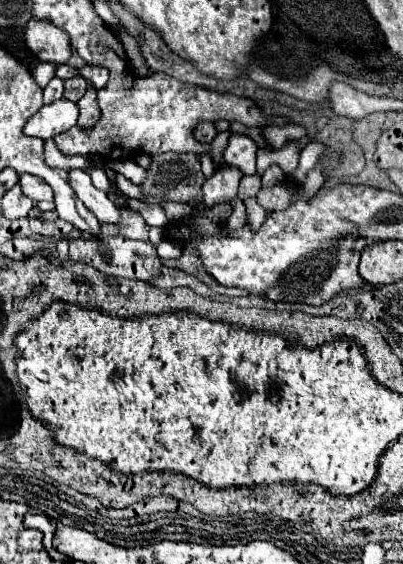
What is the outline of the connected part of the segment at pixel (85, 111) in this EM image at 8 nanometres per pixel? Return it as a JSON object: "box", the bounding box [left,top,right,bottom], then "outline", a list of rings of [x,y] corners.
{"box":[77,82,101,128],"outline":[[[87,82],[87,90],[77,104],[79,104],[79,126],[91,128],[99,120],[101,114],[97,106],[97,90],[91,86],[91,82]]]}

